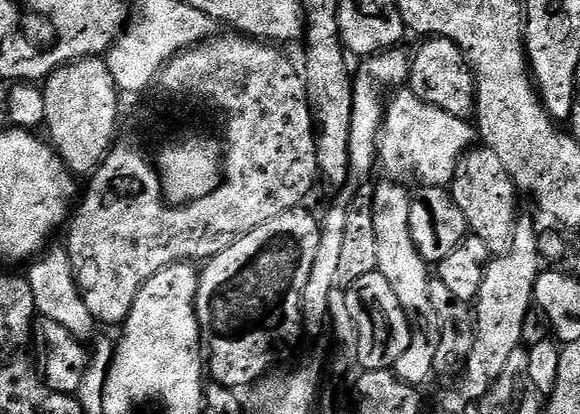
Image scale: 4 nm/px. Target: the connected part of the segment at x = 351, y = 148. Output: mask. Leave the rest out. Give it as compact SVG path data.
M405 48L385 49L367 57L357 66L353 74L354 90L352 91L352 131L348 135L348 159L350 160L350 181L355 186L367 184L371 180L370 172L378 160L378 137L382 134L384 106L391 91L398 91L410 80L410 58Z

